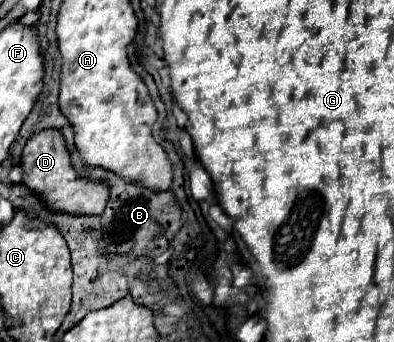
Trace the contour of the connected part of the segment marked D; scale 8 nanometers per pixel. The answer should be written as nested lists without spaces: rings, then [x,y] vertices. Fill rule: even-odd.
[[[43,129],[35,133],[23,149],[21,163],[23,163],[23,183],[31,191],[39,193],[51,209],[65,211],[65,213],[81,213],[81,215],[103,213],[109,199],[109,185],[105,181],[77,177],[61,129]]]

